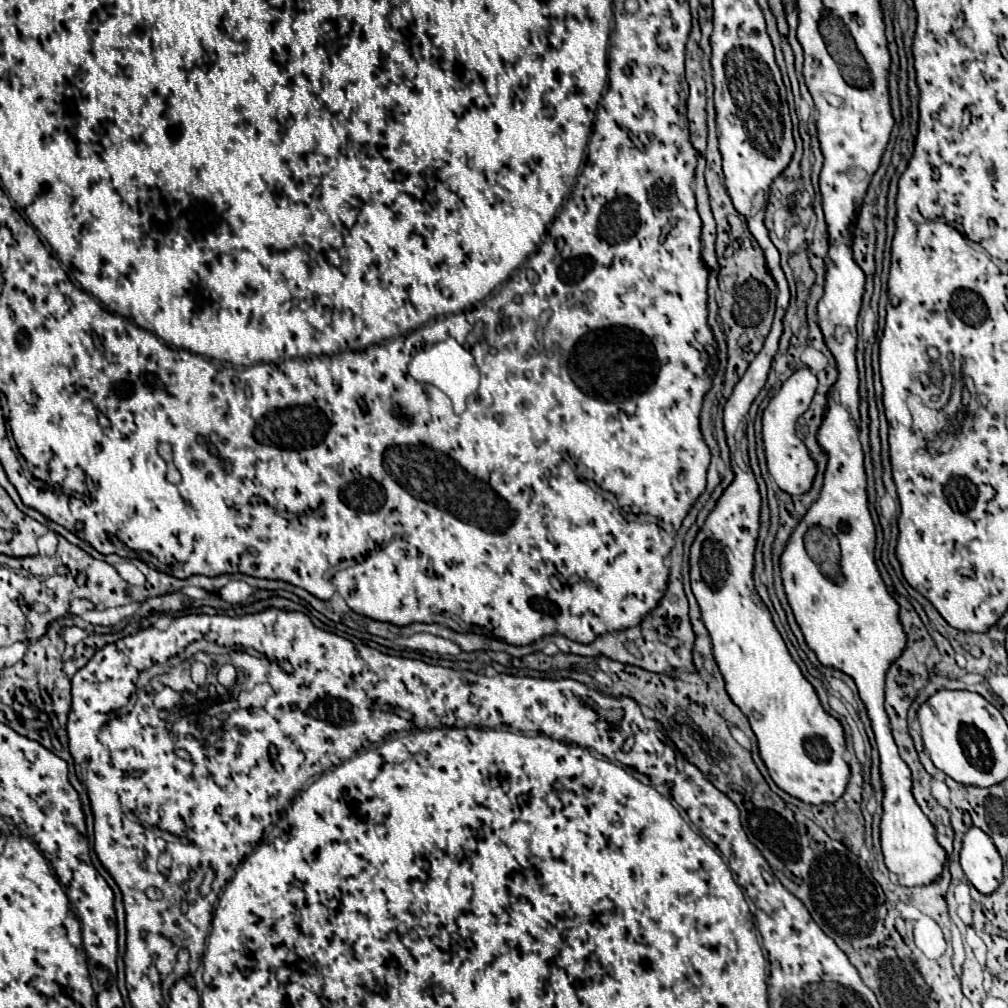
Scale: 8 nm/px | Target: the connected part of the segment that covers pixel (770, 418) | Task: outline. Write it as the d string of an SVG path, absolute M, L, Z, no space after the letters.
M800 368L782 384L782 388L770 400L762 416L762 440L768 472L772 474L774 482L788 494L804 494L810 488L816 474L816 464L808 456L808 450L802 444L802 440L796 436L796 420L808 410L814 392L816 376L808 368Z

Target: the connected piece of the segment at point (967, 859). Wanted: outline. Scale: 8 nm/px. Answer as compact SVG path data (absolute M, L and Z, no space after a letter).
M976 826L968 828L968 832L964 834L960 866L966 878L982 894L994 892L1002 882L1002 858L992 838Z

